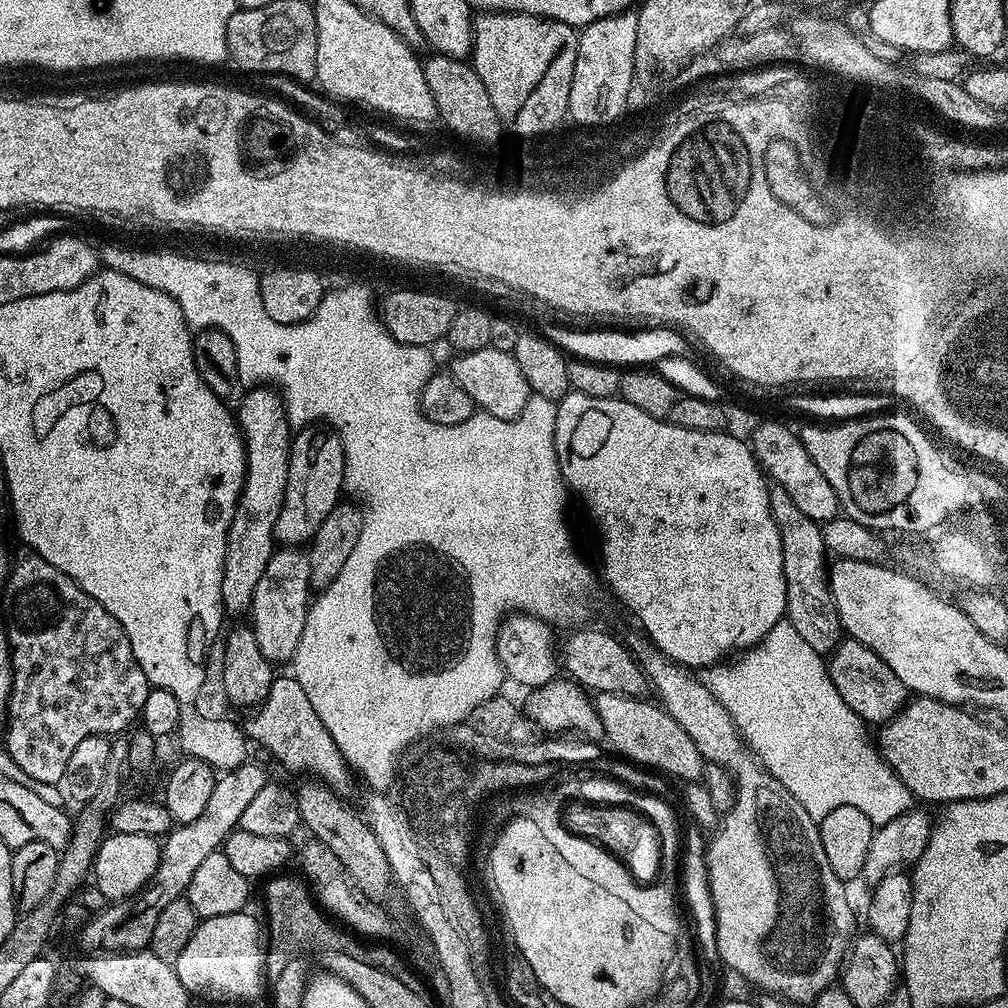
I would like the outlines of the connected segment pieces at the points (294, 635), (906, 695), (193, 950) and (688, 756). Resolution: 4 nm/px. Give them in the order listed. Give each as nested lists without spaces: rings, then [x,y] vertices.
[[[284,546],[273,551],[270,562],[266,562],[262,579],[254,589],[250,627],[254,638],[258,638],[258,650],[262,650],[264,657],[274,666],[287,665],[298,650],[310,607],[309,578],[310,562],[307,551],[300,546]]]
[[[851,638],[841,639],[836,649],[830,653],[827,661],[828,673],[838,686],[838,694],[842,694],[842,702],[854,710],[869,725],[883,726],[893,720],[910,699],[910,693],[905,684],[886,666],[886,662],[874,650],[870,650],[862,642]]]
[[[235,912],[234,914],[222,914],[218,918],[210,918],[209,920],[201,919],[196,925],[194,934],[190,938],[190,942],[186,942],[186,950],[182,950],[182,954],[178,954],[178,958],[174,962],[176,973],[178,974],[178,982],[182,982],[182,986],[186,986],[189,997],[200,1000],[213,1000],[216,1004],[228,1004],[231,1000],[256,1000],[260,996],[260,987],[264,984],[264,956],[260,953],[260,928],[262,932],[262,924],[260,920],[255,920],[243,912]]]
[[[613,692],[599,693],[594,703],[604,727],[603,739],[612,743],[612,748],[616,751],[613,753],[617,757],[633,765],[655,770],[665,777],[677,776],[681,782],[699,781],[703,777],[706,761],[698,746],[694,746],[690,734],[686,734],[686,730],[682,730],[682,726],[674,722],[666,709],[649,700],[634,696],[615,696]]]

